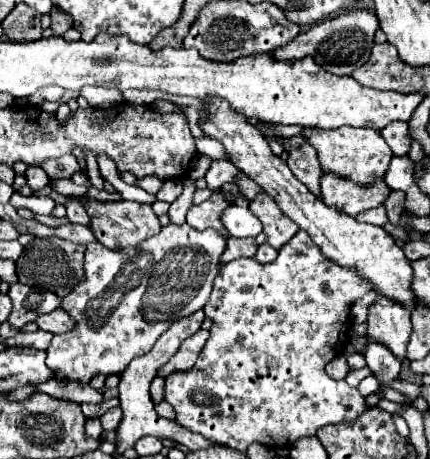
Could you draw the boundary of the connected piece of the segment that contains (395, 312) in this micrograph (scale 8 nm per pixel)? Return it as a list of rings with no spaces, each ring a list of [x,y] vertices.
[[[381,295],[377,297],[377,301],[371,305],[369,309],[369,329],[367,333],[371,335],[373,341],[377,343],[383,343],[397,359],[407,359],[407,341],[411,337],[411,313],[405,311],[405,307],[401,307],[399,303],[395,303],[393,299],[383,299]]]

